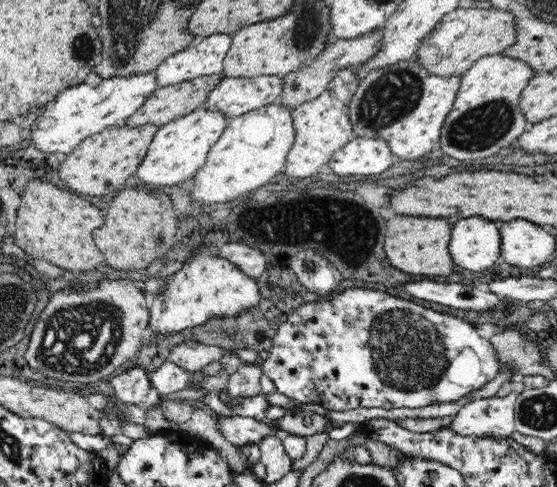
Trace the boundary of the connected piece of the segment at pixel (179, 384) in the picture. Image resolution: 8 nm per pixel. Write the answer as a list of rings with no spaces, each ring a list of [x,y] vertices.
[[[169,360],[165,361],[155,372],[149,374],[151,380],[151,387],[157,390],[159,395],[171,394],[171,392],[177,392],[188,388],[187,383],[193,382],[193,386],[201,388],[199,383],[207,376],[206,371],[187,372],[180,366],[177,366],[174,362]]]

